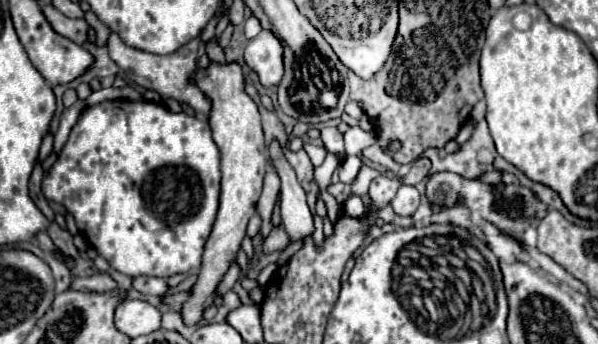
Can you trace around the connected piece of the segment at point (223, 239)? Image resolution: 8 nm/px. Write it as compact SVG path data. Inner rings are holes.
M210 62L206 70L196 72L198 88L212 100L210 112L210 128L214 134L214 142L220 150L220 168L222 168L222 186L220 186L220 208L216 214L216 222L212 226L210 238L204 246L202 266L198 270L198 280L190 290L188 300L180 308L180 316L186 326L198 326L206 308L214 304L218 284L222 282L228 268L236 262L236 256L242 248L242 240L246 236L246 226L252 214L256 212L256 202L262 192L262 182L266 176L266 144L260 122L260 112L256 102L246 94L246 82L242 74L242 66L238 62Z

